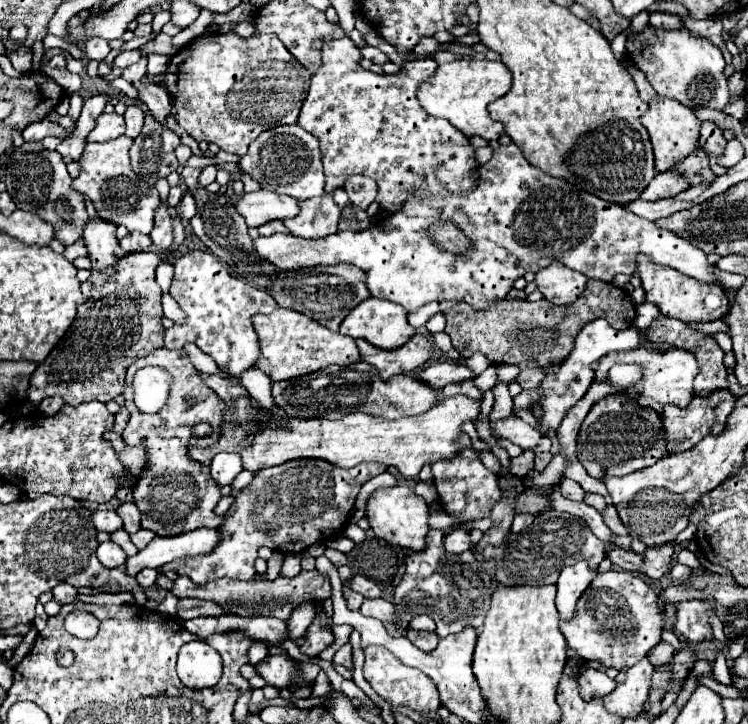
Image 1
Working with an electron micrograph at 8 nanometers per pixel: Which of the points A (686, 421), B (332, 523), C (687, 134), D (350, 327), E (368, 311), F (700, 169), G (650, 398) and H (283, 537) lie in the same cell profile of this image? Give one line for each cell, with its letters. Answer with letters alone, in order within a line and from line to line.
A
B H
C
D E
F
G

